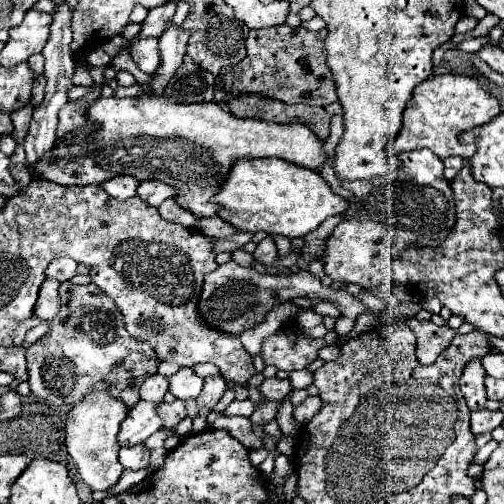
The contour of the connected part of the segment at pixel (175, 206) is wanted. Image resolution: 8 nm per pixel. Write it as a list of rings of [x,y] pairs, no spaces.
[[[173,197],[159,205],[159,213],[163,219],[167,219],[171,223],[179,223],[183,227],[195,227],[197,225],[197,217],[191,211],[183,209]]]

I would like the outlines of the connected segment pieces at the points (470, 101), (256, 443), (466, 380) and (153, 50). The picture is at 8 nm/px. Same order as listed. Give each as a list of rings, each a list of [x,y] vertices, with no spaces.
[[[455,73],[433,75],[413,91],[407,109],[403,111],[403,125],[387,145],[387,151],[391,155],[399,155],[403,151],[413,149],[431,149],[441,159],[453,155],[469,159],[475,153],[475,147],[463,145],[457,135],[477,125],[485,125],[499,113],[501,113],[499,101],[485,87],[481,87],[477,79]]]
[[[221,415],[211,423],[211,429],[229,431],[247,449],[261,449],[263,447],[263,441],[253,433],[253,423],[251,423],[249,417],[227,417],[227,415]]]
[[[479,359],[469,361],[465,365],[465,369],[463,369],[463,375],[459,379],[459,387],[461,387],[463,395],[465,395],[465,401],[467,401],[471,411],[485,407],[485,401],[487,401],[485,385],[483,385],[485,377],[487,377],[487,373],[485,373]]]
[[[147,37],[143,41],[135,41],[129,47],[129,53],[131,53],[133,61],[137,63],[137,67],[143,73],[147,73],[147,75],[155,73],[155,69],[159,67],[159,45],[157,45],[155,37]]]

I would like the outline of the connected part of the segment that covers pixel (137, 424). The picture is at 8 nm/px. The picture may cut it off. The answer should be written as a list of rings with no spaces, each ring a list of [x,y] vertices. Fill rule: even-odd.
[[[139,401],[129,415],[123,419],[123,425],[119,429],[119,445],[131,447],[143,443],[147,437],[151,437],[155,431],[163,427],[161,417],[157,415],[157,403]]]

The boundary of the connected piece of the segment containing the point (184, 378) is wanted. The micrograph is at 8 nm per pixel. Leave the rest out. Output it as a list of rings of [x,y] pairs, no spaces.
[[[179,369],[169,377],[169,391],[177,399],[195,399],[201,393],[203,379],[193,369]]]

